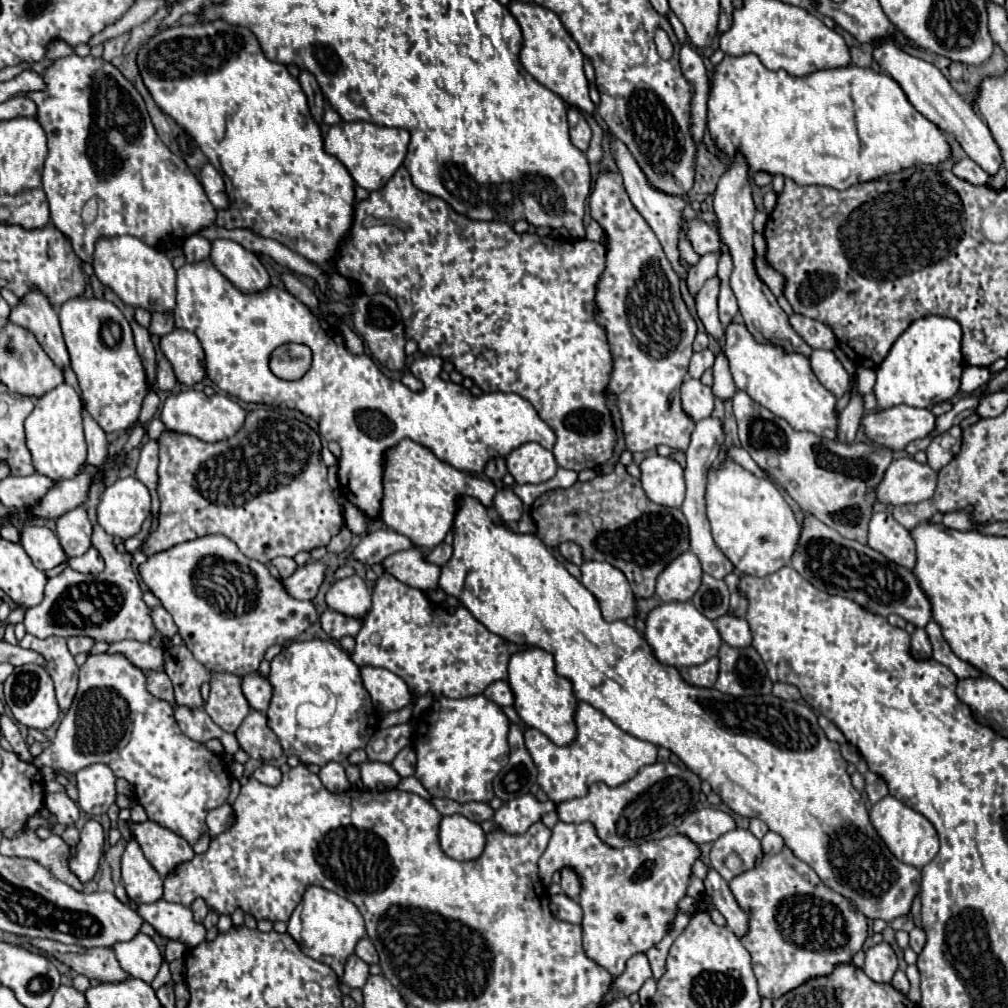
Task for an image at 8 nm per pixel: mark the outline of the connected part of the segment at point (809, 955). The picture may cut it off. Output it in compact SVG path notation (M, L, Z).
M787 847L777 855L763 855L761 863L729 883L739 907L749 917L749 931L741 937L743 947L753 961L753 973L759 985L759 995L779 999L787 991L799 987L807 979L829 975L837 963L851 963L853 955L867 939L867 917L859 913L849 901L821 883L817 873L799 861Z

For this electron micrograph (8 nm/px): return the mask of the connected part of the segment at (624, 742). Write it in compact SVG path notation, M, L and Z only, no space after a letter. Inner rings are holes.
M581 701L577 705L575 723L577 737L565 747L559 747L553 741L545 739L543 733L537 729L525 729L525 747L539 771L537 783L555 805L587 795L589 787L597 781L605 781L609 787L617 787L633 779L633 775L637 775L641 767L657 761L657 747L653 743L641 741L621 731L609 717L605 717L589 703Z

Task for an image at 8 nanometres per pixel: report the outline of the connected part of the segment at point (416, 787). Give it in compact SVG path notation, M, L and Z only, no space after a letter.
M405 777L405 779L401 779L401 781L399 781L399 785L397 785L397 789L399 789L399 791L417 793L417 795L421 795L423 799L429 799L429 797L431 797L431 795L425 791L425 787L419 783L419 779L417 779L417 777Z

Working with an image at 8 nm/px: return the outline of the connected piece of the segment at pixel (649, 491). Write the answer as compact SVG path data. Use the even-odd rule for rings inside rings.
M649 455L641 461L641 485L645 495L665 507L681 507L685 499L683 467L673 457Z

